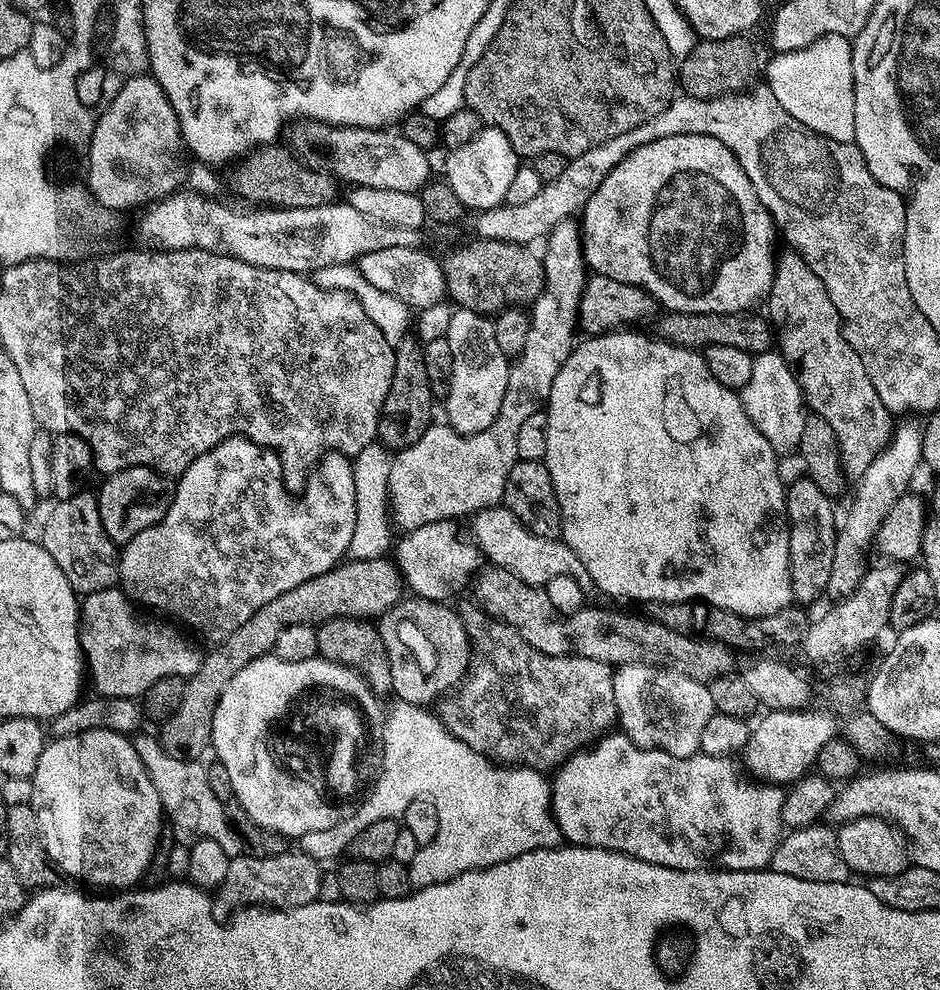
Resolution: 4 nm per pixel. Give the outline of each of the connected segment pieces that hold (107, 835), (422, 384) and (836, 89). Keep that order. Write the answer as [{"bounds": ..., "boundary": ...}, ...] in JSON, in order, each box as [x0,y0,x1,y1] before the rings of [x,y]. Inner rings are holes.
[{"bounds":[30,728,162,890],"boundary":[[[91,728],[78,736],[57,736],[49,739],[45,743],[38,758],[37,768],[30,777],[32,781],[31,806],[34,814],[38,818],[38,830],[40,840],[44,843],[44,849],[49,860],[61,873],[73,876],[76,880],[85,880],[88,884],[97,884],[100,890],[128,890],[141,883],[142,877],[148,871],[148,866],[152,861],[156,843],[158,842],[160,827],[162,825],[162,809],[160,799],[154,790],[154,782],[150,782],[150,774],[138,758],[135,747],[131,743],[123,744],[123,739],[117,738],[114,733],[105,728]]]},{"bounds":[376,334,434,450],"boundary":[[[409,334],[394,346],[394,378],[390,382],[390,390],[386,394],[386,402],[382,406],[376,435],[379,443],[389,450],[409,448],[434,423],[432,403],[434,397],[430,390],[430,378],[426,378],[426,358],[424,344],[415,335]]]},{"bounds":[764,34,854,143],"boundary":[[[826,34],[802,50],[778,52],[771,57],[764,76],[766,86],[778,98],[778,106],[798,118],[802,126],[834,138],[834,142],[853,143],[854,134],[854,66],[852,40],[838,34]]]}]

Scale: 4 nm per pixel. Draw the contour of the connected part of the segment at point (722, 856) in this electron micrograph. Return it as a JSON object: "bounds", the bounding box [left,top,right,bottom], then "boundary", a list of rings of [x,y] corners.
{"bounds":[550,730,786,872],"boundary":[[[619,730],[601,736],[595,744],[574,753],[566,763],[555,769],[550,783],[552,786],[552,817],[556,819],[561,837],[569,845],[621,852],[627,856],[638,858],[642,862],[650,862],[654,866],[666,866],[670,870],[682,870],[683,872],[703,872],[705,870],[763,872],[771,865],[772,855],[782,839],[782,802],[786,793],[783,787],[757,782],[755,779],[749,778],[735,759],[703,754],[678,758],[674,754],[666,754],[662,750],[640,748],[634,742],[630,742],[630,738]]]}

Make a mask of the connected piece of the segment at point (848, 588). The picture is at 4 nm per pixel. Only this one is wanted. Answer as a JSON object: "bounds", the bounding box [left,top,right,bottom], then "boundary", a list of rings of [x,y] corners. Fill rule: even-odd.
{"bounds":[827,418,922,598],"boundary":[[[904,418],[904,420],[895,425],[892,430],[892,436],[888,440],[886,447],[874,458],[874,462],[870,462],[870,466],[866,466],[866,470],[855,481],[856,493],[852,496],[852,505],[848,508],[848,517],[843,517],[842,523],[839,525],[836,533],[836,545],[834,546],[834,566],[830,566],[830,582],[828,583],[827,595],[832,598],[843,598],[849,596],[850,593],[858,586],[858,582],[862,582],[866,571],[866,563],[864,564],[864,551],[873,545],[876,538],[876,532],[880,529],[880,524],[886,518],[886,514],[890,514],[890,509],[894,506],[894,502],[898,502],[898,498],[902,498],[909,491],[908,483],[912,480],[912,475],[916,472],[916,467],[921,467],[922,461],[922,428],[919,423],[915,424],[915,419]]]}

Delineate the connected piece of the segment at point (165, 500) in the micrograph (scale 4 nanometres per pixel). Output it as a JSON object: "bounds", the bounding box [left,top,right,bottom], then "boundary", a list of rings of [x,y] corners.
{"bounds":[96,466,174,546],"boundary":[[[130,466],[126,470],[118,470],[111,473],[105,480],[108,481],[101,486],[100,492],[98,491],[96,496],[96,501],[98,502],[98,510],[102,518],[102,526],[109,538],[118,546],[128,544],[136,534],[142,534],[142,530],[157,524],[166,514],[166,510],[172,501],[174,488],[170,483],[169,477],[164,476],[161,472],[156,472],[153,468]]]}

